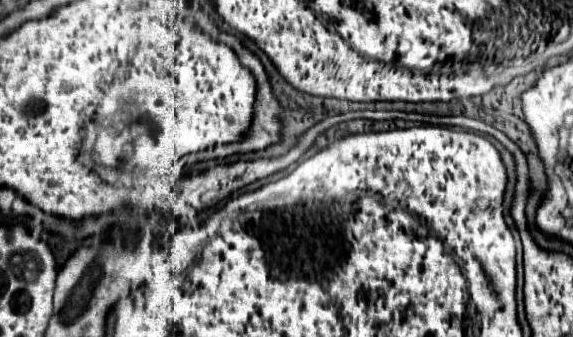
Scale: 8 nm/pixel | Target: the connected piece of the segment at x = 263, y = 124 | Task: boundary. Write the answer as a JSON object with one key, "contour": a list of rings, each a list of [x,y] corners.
{"contour":[[[242,46],[242,66],[248,68],[256,80],[256,102],[254,102],[254,118],[252,118],[252,124],[246,132],[246,136],[240,140],[240,142],[230,142],[230,144],[218,144],[214,146],[212,150],[206,150],[206,152],[198,152],[198,156],[194,158],[194,162],[198,160],[208,160],[208,158],[226,158],[230,154],[236,154],[236,152],[250,152],[250,150],[262,150],[274,142],[280,140],[280,106],[278,102],[274,102],[274,96],[272,96],[272,90],[270,90],[270,84],[268,84],[268,76],[260,64],[260,60],[250,54],[244,46]]]}

